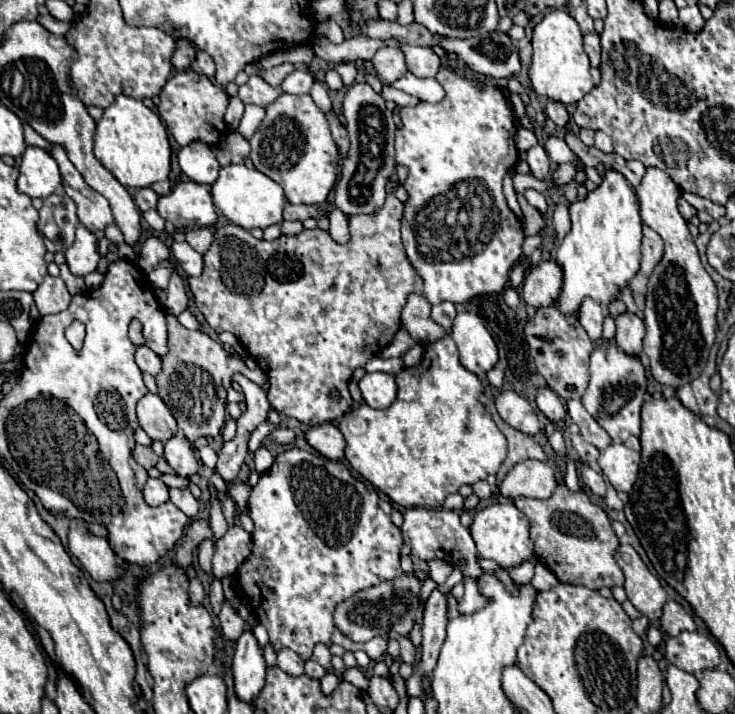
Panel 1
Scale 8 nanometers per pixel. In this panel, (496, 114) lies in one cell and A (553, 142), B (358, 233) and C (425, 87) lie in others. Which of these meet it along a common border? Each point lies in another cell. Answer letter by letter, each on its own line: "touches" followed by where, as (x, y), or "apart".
A: apart
B: touches (407, 253)
C: touches (443, 90)

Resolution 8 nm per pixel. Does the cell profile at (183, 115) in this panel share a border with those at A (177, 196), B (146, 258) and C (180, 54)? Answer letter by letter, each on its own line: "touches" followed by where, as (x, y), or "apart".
A: apart
B: apart
C: touches (183, 69)

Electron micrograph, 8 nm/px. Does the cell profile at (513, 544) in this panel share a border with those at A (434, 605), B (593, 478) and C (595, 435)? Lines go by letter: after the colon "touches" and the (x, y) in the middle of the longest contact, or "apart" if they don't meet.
A: apart
B: apart
C: apart

